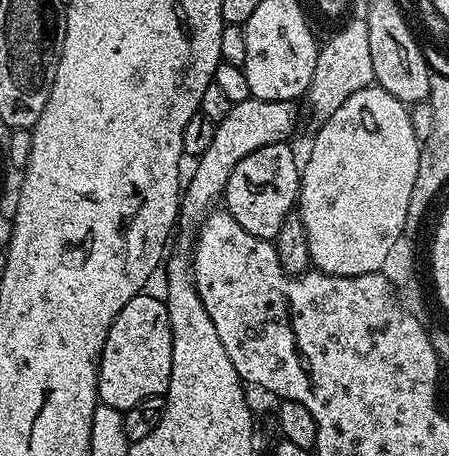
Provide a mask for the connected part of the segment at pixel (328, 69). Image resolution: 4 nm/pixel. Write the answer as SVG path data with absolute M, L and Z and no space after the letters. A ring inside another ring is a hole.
M365 19L349 21L338 33L330 35L317 50L315 75L309 84L307 102L313 112L314 122L320 123L331 119L339 107L355 91L363 91L368 85L374 84L371 67L370 40L368 38L368 23Z

